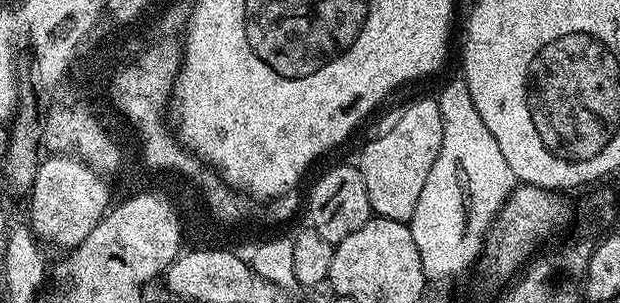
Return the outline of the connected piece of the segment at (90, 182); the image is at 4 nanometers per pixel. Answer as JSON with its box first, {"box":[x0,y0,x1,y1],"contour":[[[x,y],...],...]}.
{"box":[30,156,110,252],"contour":[[[48,156],[39,163],[30,189],[30,229],[41,243],[61,246],[64,252],[76,249],[110,209],[108,186],[103,177],[76,158]]]}

